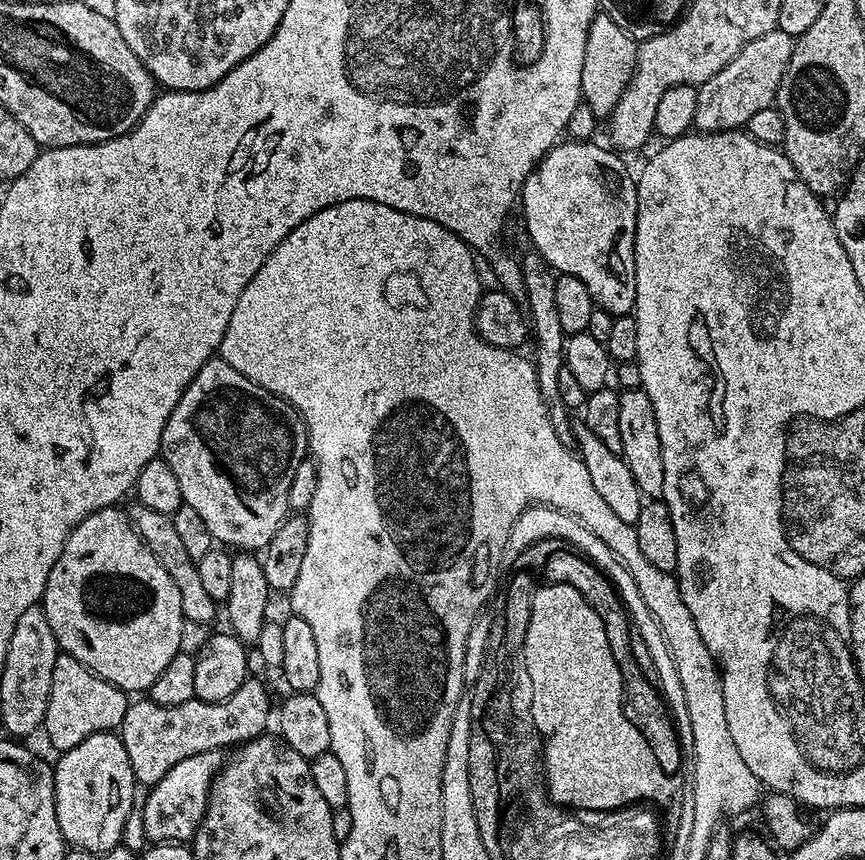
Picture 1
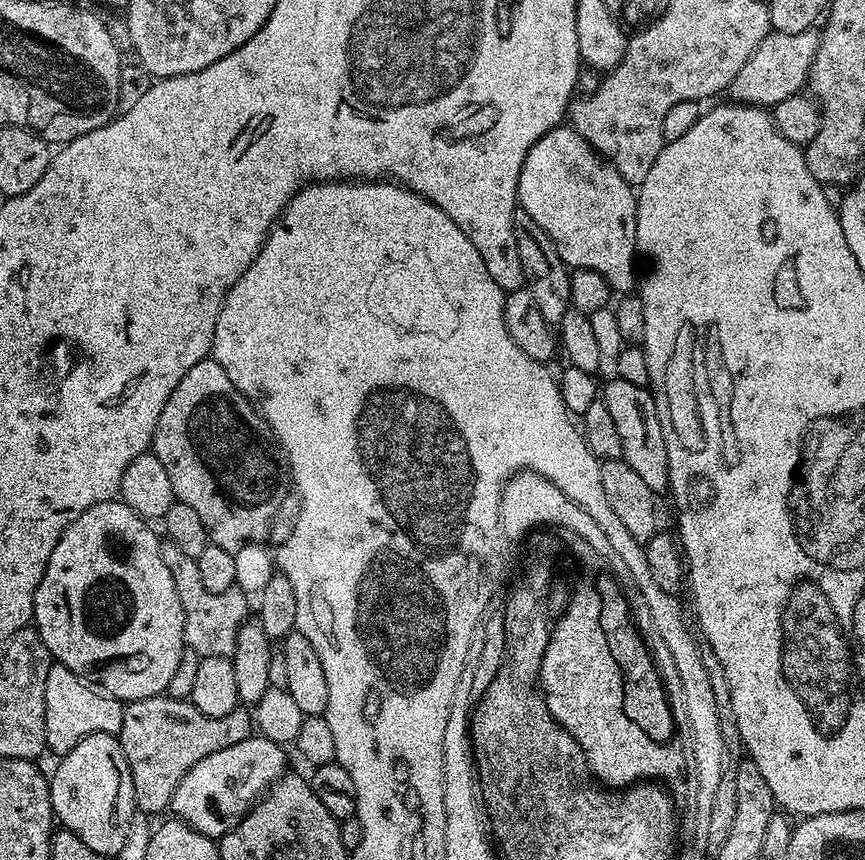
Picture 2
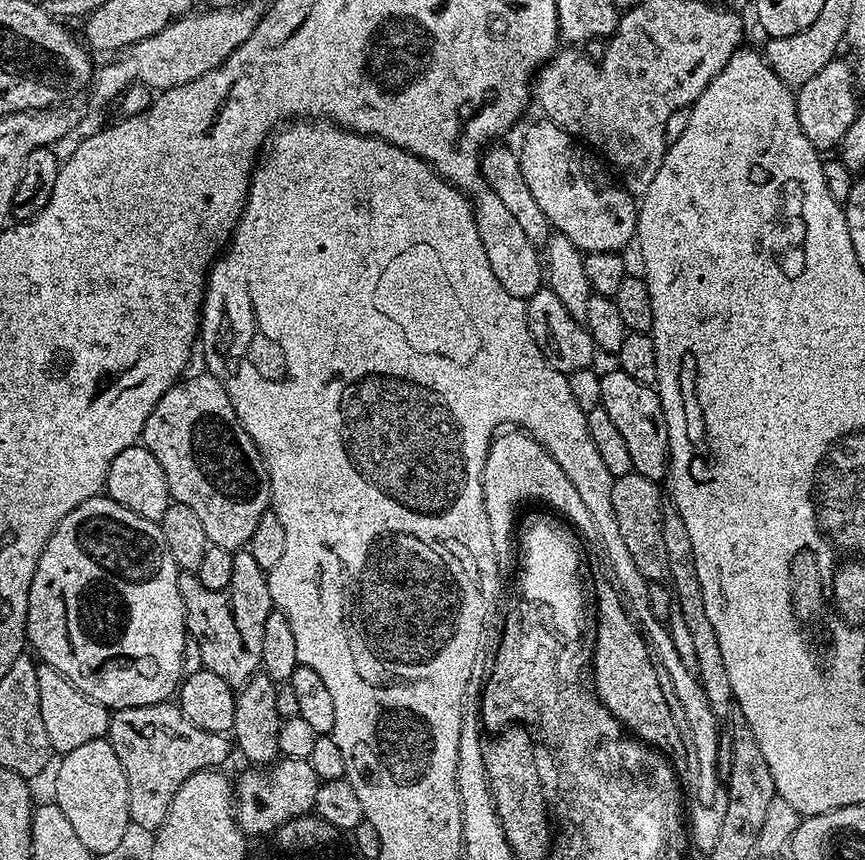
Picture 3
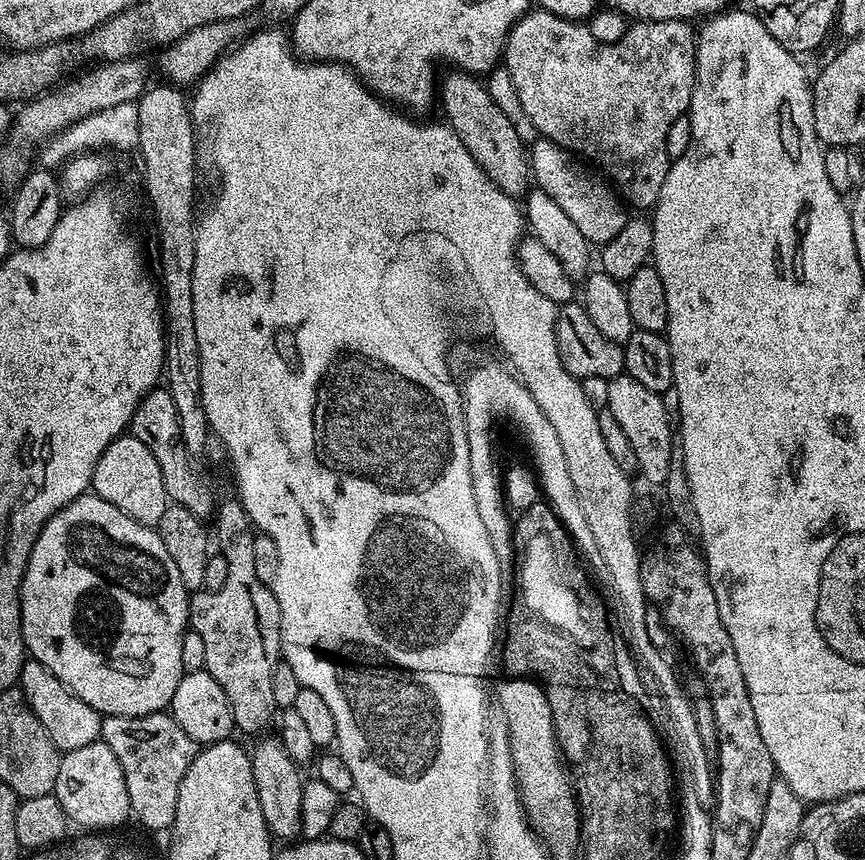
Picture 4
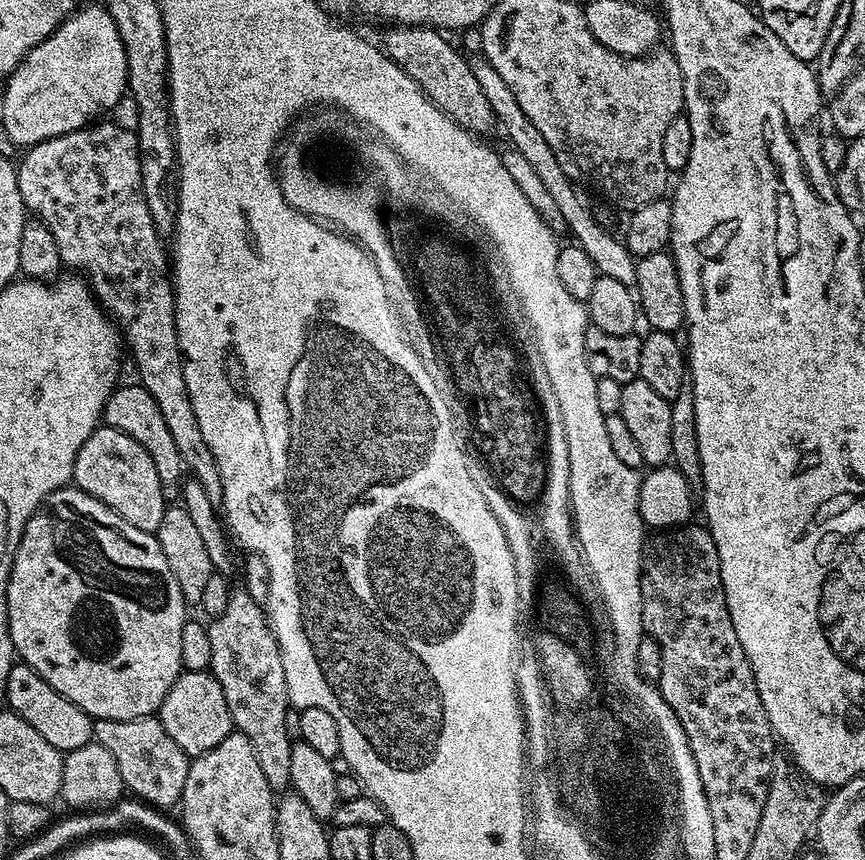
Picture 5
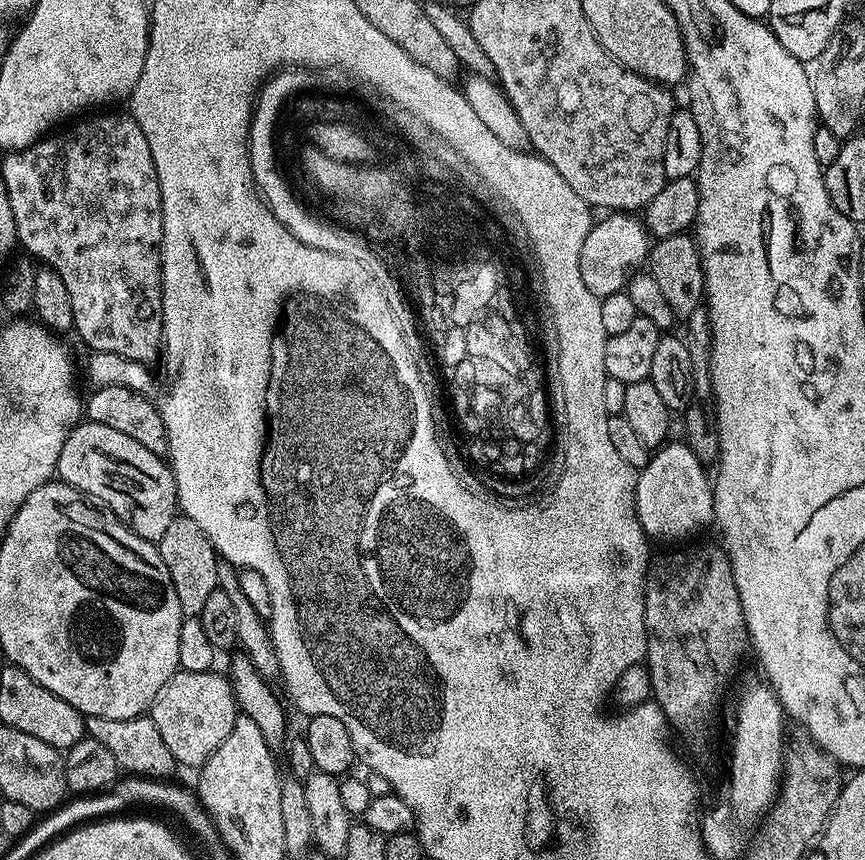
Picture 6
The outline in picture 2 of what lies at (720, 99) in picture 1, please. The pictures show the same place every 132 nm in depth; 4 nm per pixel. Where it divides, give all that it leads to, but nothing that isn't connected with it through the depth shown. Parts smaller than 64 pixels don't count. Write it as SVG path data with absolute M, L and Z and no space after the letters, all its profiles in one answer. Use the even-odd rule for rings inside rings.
M807 28L798 34L782 34L771 31L754 54L750 54L750 62L738 70L738 78L730 82L727 95L738 104L754 104L758 108L771 110L782 98L797 95L807 85L810 66L814 62L814 54L818 54L820 32Z

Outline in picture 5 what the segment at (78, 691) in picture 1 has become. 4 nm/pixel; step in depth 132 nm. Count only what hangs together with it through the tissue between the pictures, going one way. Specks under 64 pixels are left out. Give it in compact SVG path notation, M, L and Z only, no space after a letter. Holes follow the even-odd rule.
M17 662L12 665L10 678L6 678L6 694L3 699L11 711L26 718L26 722L30 722L30 726L34 726L34 730L38 730L38 734L42 734L42 738L46 738L46 742L50 742L50 746L57 748L61 754L93 743L92 717L74 706L70 698L62 698L62 694L58 694L58 690L54 690L54 686L50 686L50 682L46 682L46 678L42 678L42 674L38 674L29 664Z

